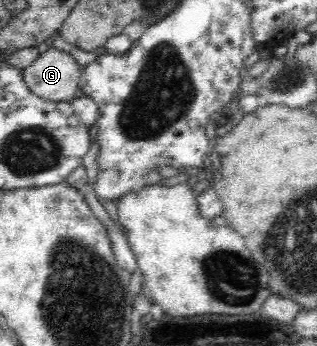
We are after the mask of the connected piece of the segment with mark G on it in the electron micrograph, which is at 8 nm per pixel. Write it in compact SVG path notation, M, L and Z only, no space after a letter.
M49 47L44 52L41 52L29 67L21 70L21 74L23 75L25 86L33 95L37 95L39 98L44 97L51 102L70 101L75 95L75 91L77 91L81 69L71 54Z

